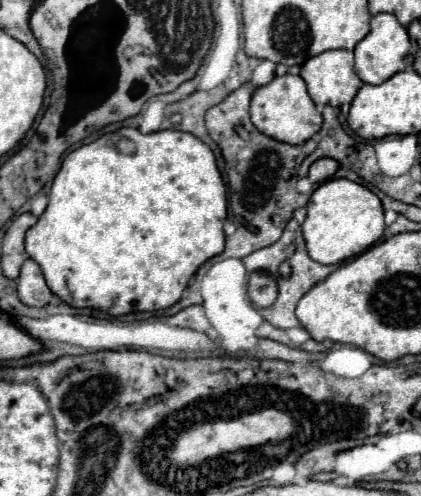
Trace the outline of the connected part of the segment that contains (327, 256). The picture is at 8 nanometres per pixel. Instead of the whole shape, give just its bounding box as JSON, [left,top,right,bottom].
[302,178,384,264]

